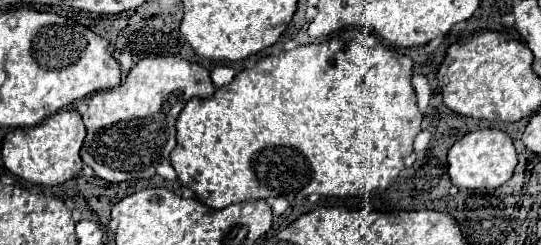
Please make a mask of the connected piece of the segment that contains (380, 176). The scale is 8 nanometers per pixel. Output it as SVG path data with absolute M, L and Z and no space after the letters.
M348 28L332 38L318 42L318 44L306 44L298 46L294 50L282 52L280 56L268 56L256 62L254 68L242 70L228 86L222 86L214 92L212 98L198 100L192 98L186 102L182 108L178 120L176 120L176 146L170 154L170 162L178 174L178 180L182 186L190 188L196 196L198 202L206 204L208 208L226 208L228 204L244 202L244 200L258 200L258 198L274 198L274 196L284 196L284 198L306 198L310 194L322 194L322 196L362 196L362 194L378 194L384 192L390 182L398 176L398 172L404 168L404 158L412 154L412 144L414 138L418 136L422 114L416 106L416 94L410 84L412 78L412 58L404 56L396 50L386 48L378 36L358 30L358 28Z

